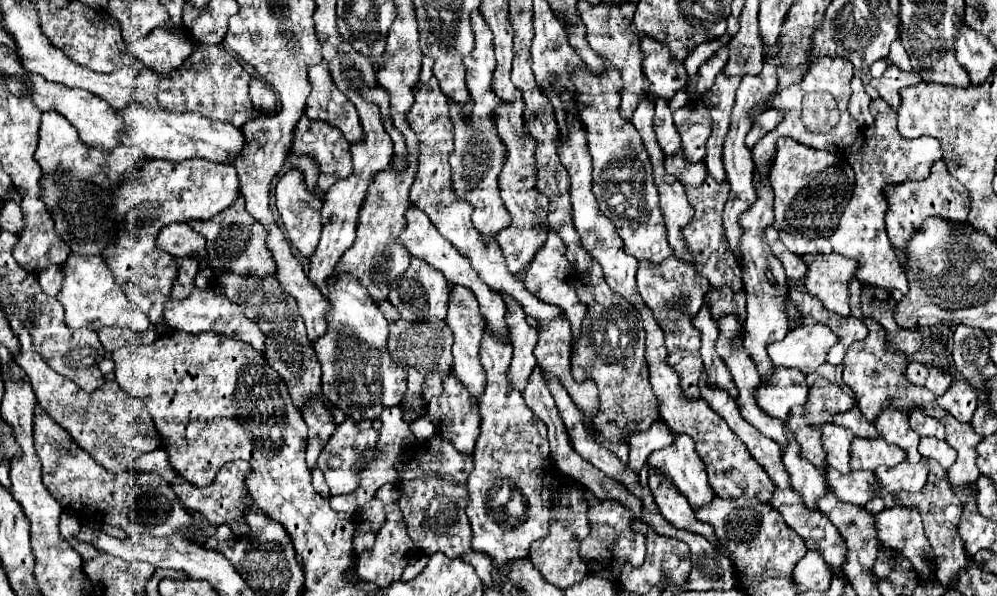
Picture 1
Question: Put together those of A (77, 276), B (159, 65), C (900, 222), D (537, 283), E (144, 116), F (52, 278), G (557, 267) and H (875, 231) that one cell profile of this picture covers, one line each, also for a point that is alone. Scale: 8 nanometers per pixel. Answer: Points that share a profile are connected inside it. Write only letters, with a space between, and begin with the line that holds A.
A
B
C
D G
E
F
H

